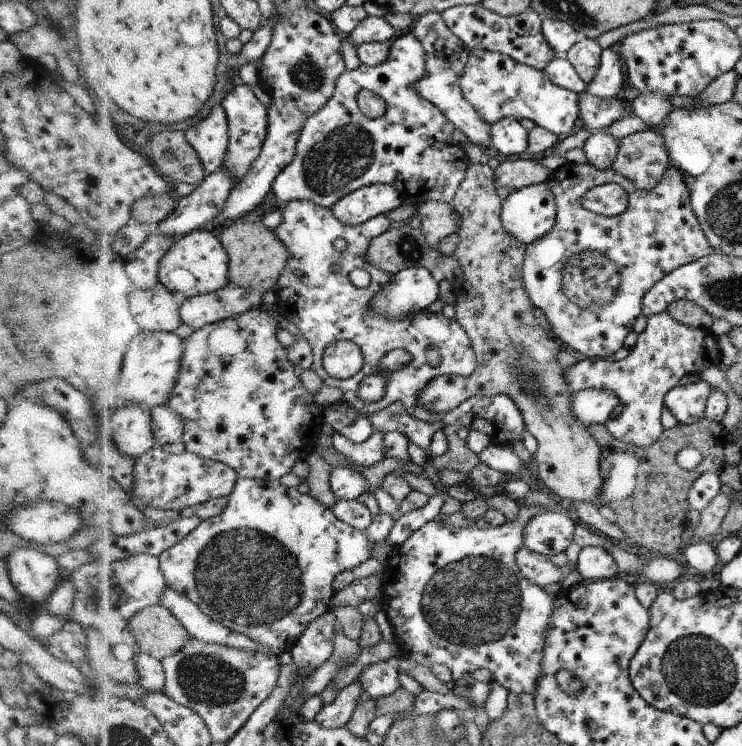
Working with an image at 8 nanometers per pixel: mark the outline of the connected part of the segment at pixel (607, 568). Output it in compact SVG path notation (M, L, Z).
M599 546L580 549L576 560L576 572L584 582L601 582L620 575L612 555Z

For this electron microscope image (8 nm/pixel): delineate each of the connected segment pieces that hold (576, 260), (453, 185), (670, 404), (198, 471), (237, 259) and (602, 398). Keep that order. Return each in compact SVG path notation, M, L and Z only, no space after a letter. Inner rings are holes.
M573 162L552 171L547 183L558 203L558 220L550 233L527 245L524 286L532 304L542 310L552 334L556 334L563 346L571 346L590 359L612 358L613 354L620 354L624 346L628 348L628 334L633 331L628 324L638 320L643 312L643 298L652 286L682 265L714 253L715 248L704 236L690 206L696 197L686 186L682 172L674 166L667 169L663 181L654 190L639 190L635 182L614 169L596 170L595 166ZM608 183L619 184L626 190L629 198L626 210L618 216L604 216L585 209L580 202L583 193Z
M410 30L391 44L390 56L382 64L373 67L361 64L354 70L344 72L328 106L324 106L324 110L320 110L315 117L308 118L303 136L300 137L299 153L296 154L295 161L276 179L273 190L278 200L287 204L300 199L312 200L320 206L332 209L337 202L355 190L378 183L392 184L401 196L412 198L418 206L432 200L451 204L464 178L466 154L460 146L450 142L454 123L438 106L420 98L416 88L412 86L424 76L426 64L427 50L419 36ZM362 88L382 97L387 106L384 116L369 119L360 112L356 97Z
M707 381L676 386L664 398L664 407L678 419L679 423L689 425L693 420L705 418L708 394L712 387Z
M156 446L136 462L136 486L131 497L140 510L146 506L156 506L181 512L212 499L229 497L239 484L240 477L239 471L223 462L202 458L188 450L177 455Z
M242 222L228 227L221 235L222 242L231 254L230 282L254 292L274 290L287 269L291 254L288 246L280 240L275 229L268 228L262 223Z
M586 389L574 392L572 396L572 414L578 426L586 430L592 424L600 424L608 418L614 418L614 408L619 405L619 400L610 390Z

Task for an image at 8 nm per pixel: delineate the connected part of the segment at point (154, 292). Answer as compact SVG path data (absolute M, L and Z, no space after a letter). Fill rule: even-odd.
M162 283L150 290L135 285L130 294L132 312L144 332L176 332L185 323L178 302L172 290Z

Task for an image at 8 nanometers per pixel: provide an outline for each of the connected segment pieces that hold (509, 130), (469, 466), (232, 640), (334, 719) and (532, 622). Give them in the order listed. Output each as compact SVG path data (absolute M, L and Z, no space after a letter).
M503 118L491 125L490 142L499 158L518 158L528 148L528 132L516 118Z
M457 423L456 426L454 424L447 424L443 428L443 432L448 440L449 449L441 456L429 459L429 466L434 470L448 469L467 474L481 463L478 455L466 446L465 440L459 438L457 433L461 427Z
M169 587L166 594L162 596L162 605L167 606L168 610L188 627L192 637L214 642L214 644L226 644L226 646L236 646L236 648L248 650L264 650L265 646L258 644L254 638L240 634L240 632L224 626L217 619L208 616L201 606L198 606L189 596L178 592Z
M356 679L352 684L341 691L338 700L326 705L318 715L317 721L332 729L344 728L348 726L348 721L354 716L354 710L359 700L362 698L364 688Z
M524 504L524 506L520 507L518 516L512 522L505 522L498 528L478 528L475 524L466 527L444 526L444 523L434 518L434 520L424 524L422 528L416 530L401 545L395 546L389 559L385 562L386 568L382 576L384 584L382 584L380 601L381 608L389 619L395 642L403 658L428 667L433 664L444 664L444 666L450 668L450 672L455 678L455 683L465 683L469 674L472 676L475 670L486 668L486 670L492 672L492 680L504 686L509 693L528 693L533 695L534 690L538 688L540 678L543 676L542 656L544 656L543 650L547 642L547 628L552 617L552 596L546 590L542 590L536 583L528 582L528 579L523 577L522 571L519 569L519 563L516 562L516 554L522 546L525 546L524 530L527 528L528 522L532 520L532 516L536 516L536 514L543 511L544 508L542 506Z

